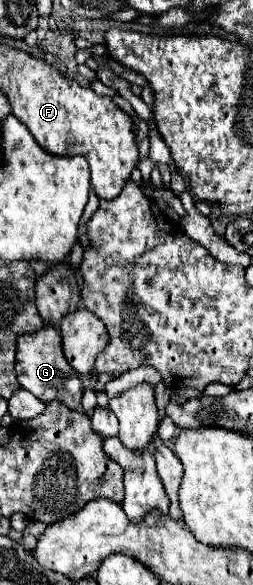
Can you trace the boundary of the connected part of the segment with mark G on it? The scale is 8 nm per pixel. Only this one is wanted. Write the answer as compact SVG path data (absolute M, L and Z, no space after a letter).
M45 325L35 335L23 335L17 341L17 379L23 389L43 403L61 401L67 409L79 409L83 397L83 377L71 369L61 349L61 335L55 327Z

